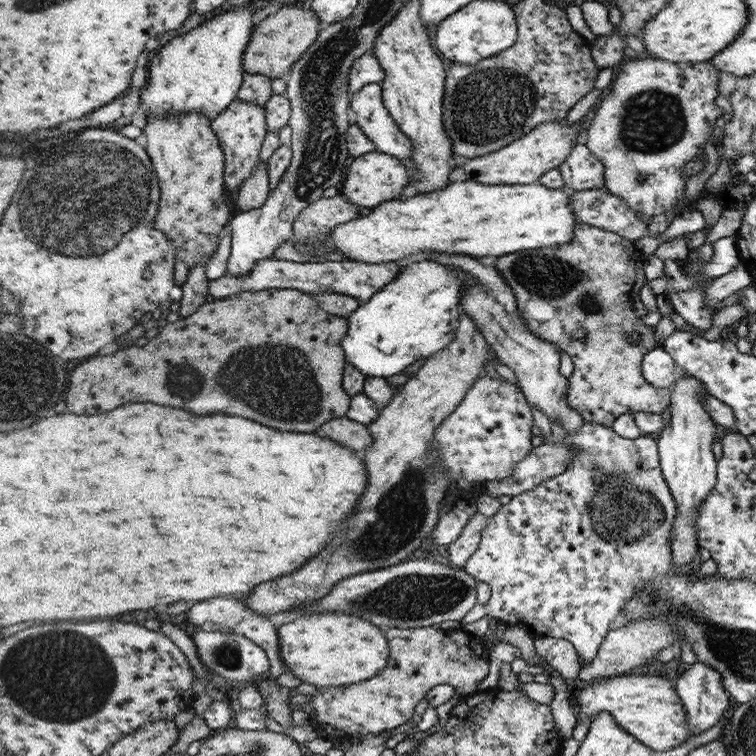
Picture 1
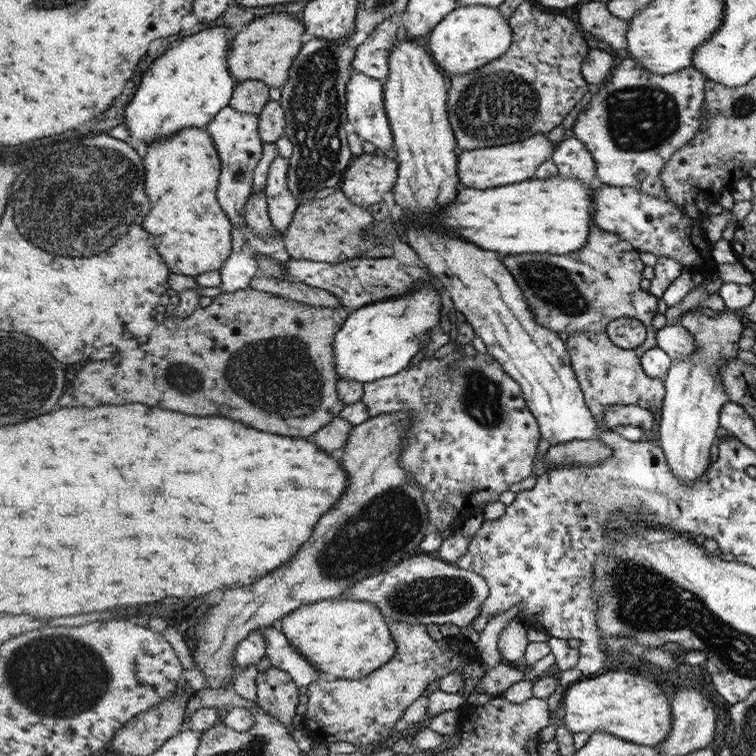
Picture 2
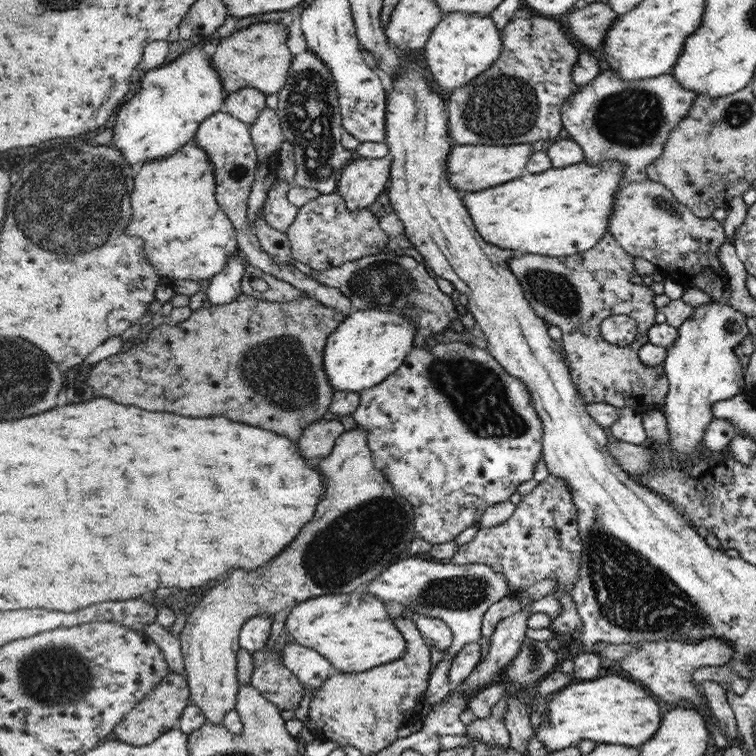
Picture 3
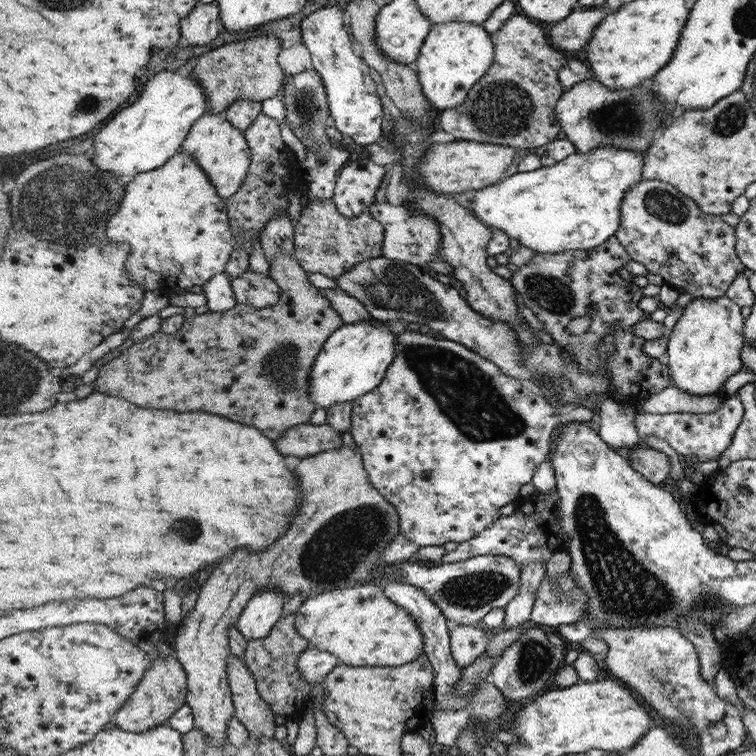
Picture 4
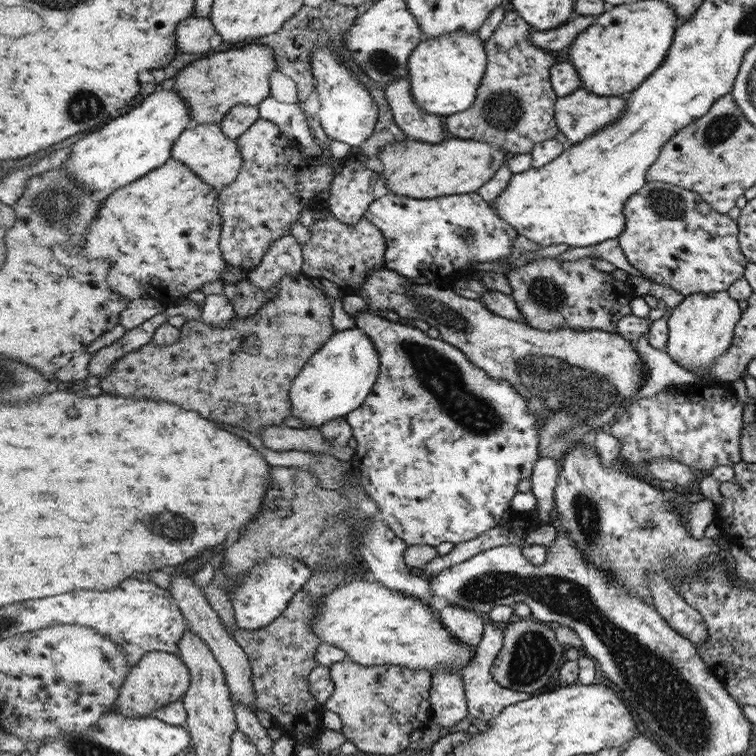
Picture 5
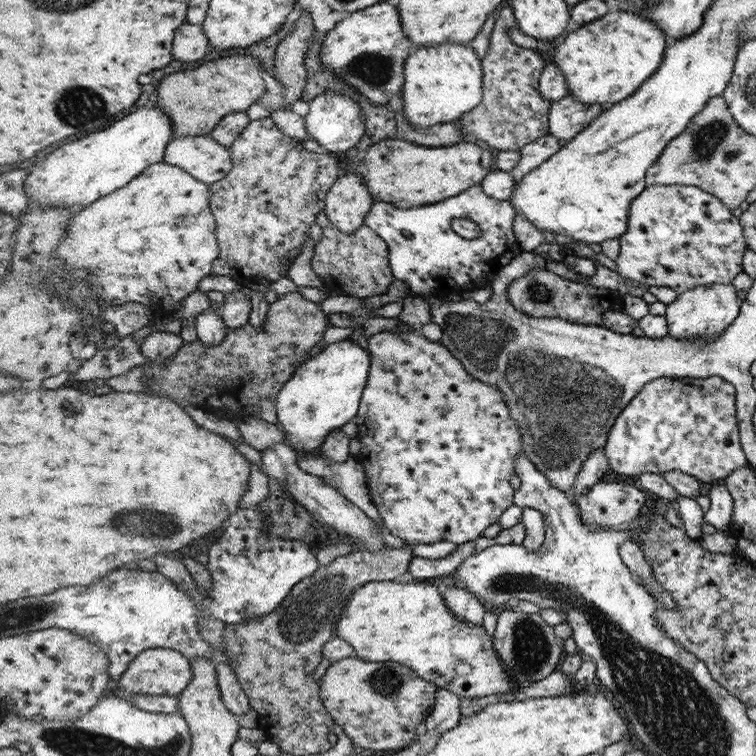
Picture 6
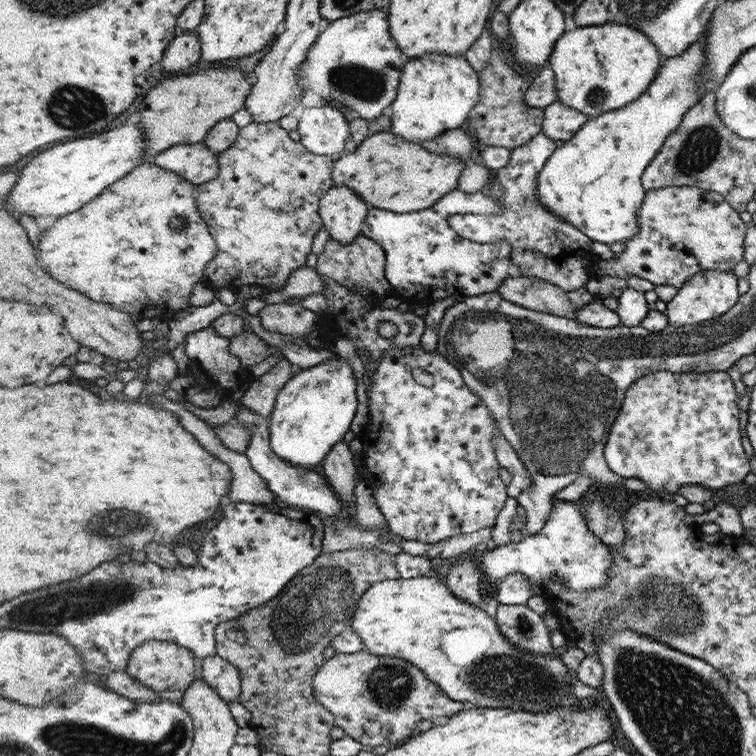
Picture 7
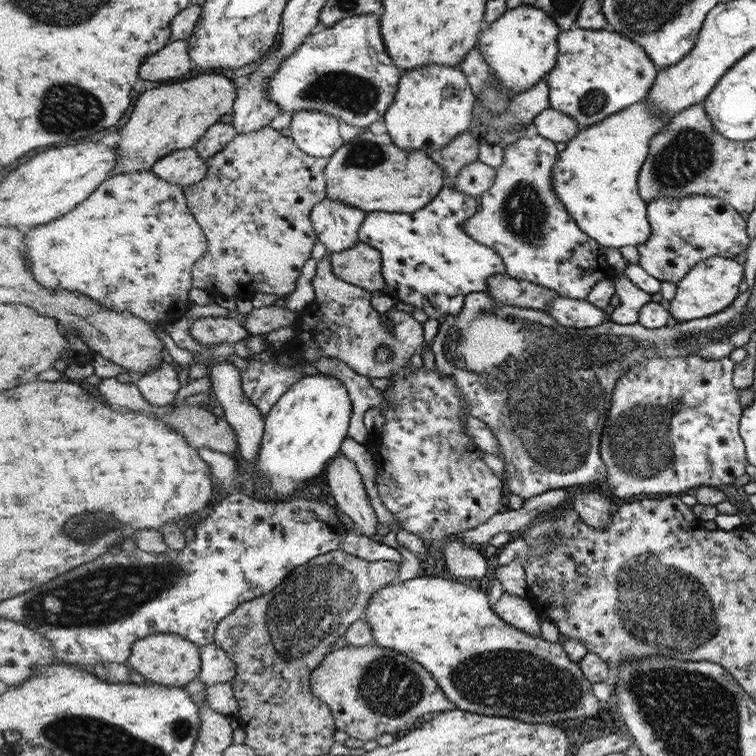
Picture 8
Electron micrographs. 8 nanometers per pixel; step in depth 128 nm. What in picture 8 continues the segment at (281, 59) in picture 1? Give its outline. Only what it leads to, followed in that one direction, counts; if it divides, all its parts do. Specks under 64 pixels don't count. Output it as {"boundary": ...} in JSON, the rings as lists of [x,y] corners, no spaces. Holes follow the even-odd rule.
{"boundary":[[[203,71],[192,80],[175,82],[170,85],[157,87],[144,92],[131,114],[130,120],[119,131],[120,141],[116,144],[118,148],[118,165],[114,171],[114,177],[120,174],[130,174],[134,171],[153,170],[156,163],[173,152],[195,148],[204,138],[204,135],[218,122],[224,114],[233,111],[238,95],[238,88],[232,79],[212,71]]]}

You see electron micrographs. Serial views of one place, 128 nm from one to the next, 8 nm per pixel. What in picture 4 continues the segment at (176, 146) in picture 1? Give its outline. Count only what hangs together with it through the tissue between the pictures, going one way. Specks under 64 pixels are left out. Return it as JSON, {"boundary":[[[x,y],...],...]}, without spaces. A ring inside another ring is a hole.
{"boundary":[[[181,150],[162,168],[141,173],[128,181],[127,188],[122,207],[108,226],[108,238],[112,242],[132,244],[128,275],[144,291],[168,290],[172,295],[181,294],[190,291],[194,286],[206,287],[206,284],[225,272],[226,263],[236,244],[227,205],[211,176],[208,176],[208,172],[192,154]]]}

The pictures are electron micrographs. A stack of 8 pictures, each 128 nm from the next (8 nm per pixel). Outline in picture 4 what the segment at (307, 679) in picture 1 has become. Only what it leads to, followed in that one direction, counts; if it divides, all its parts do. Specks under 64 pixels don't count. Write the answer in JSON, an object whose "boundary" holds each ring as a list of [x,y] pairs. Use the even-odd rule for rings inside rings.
{"boundary":[[[362,583],[345,589],[334,589],[308,596],[294,614],[296,631],[310,641],[311,646],[332,652],[344,664],[360,667],[390,667],[412,662],[423,652],[424,633],[416,619],[396,601],[390,602],[381,587]]]}

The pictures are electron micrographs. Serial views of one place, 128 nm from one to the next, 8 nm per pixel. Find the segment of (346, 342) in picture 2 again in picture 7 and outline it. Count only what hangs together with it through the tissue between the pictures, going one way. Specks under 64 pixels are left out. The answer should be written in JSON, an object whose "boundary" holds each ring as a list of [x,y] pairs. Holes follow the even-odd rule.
{"boundary":[[[344,358],[326,360],[322,364],[306,369],[296,369],[290,380],[282,386],[278,393],[271,416],[268,418],[270,432],[270,448],[276,456],[284,458],[284,462],[312,470],[316,468],[334,448],[334,444],[342,441],[350,430],[350,424],[356,414],[358,398],[356,396],[357,380],[352,367]]]}

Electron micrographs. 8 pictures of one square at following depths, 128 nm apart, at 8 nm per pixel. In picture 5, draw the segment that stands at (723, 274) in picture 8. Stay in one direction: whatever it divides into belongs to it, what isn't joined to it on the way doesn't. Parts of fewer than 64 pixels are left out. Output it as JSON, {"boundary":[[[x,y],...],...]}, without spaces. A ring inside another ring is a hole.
{"boundary":[[[727,291],[694,293],[686,296],[669,315],[667,326],[670,329],[670,339],[667,341],[667,354],[684,369],[696,373],[700,380],[712,382],[712,374],[708,372],[714,360],[723,356],[731,347],[736,324],[739,324],[740,306]]]}

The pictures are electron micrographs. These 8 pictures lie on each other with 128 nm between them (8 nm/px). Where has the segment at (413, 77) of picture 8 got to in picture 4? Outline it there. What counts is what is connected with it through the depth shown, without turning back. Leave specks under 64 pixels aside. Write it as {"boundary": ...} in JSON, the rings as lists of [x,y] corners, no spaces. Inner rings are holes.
{"boundary":[[[448,22],[432,27],[431,34],[420,47],[414,68],[424,96],[431,101],[431,105],[438,110],[448,110],[458,108],[467,100],[468,92],[487,75],[494,60],[495,45],[492,44],[491,33],[484,26]]]}

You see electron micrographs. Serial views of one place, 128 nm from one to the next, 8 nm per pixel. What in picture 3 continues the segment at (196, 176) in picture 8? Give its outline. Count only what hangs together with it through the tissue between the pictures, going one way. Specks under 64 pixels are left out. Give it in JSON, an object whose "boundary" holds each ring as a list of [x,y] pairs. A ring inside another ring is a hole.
{"boundary":[[[220,110],[215,115],[206,119],[200,130],[197,132],[195,141],[210,154],[214,166],[216,166],[217,196],[220,205],[232,219],[232,227],[236,231],[236,240],[239,243],[239,251],[252,266],[272,274],[275,278],[288,282],[292,287],[298,288],[298,291],[307,293],[310,298],[321,301],[329,308],[342,313],[345,318],[354,312],[351,299],[344,296],[338,288],[331,288],[321,284],[302,273],[292,264],[283,264],[276,262],[268,252],[266,252],[259,243],[253,229],[248,226],[247,205],[250,201],[251,188],[255,182],[255,175],[258,173],[259,153],[256,152],[255,142],[252,140],[250,124],[238,120],[238,118]]]}

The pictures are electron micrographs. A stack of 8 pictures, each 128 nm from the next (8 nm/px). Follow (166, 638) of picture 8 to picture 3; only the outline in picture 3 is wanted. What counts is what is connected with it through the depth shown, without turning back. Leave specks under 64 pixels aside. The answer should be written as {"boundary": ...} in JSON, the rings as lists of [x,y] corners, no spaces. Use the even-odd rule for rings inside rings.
{"boundary":[[[172,671],[160,685],[152,691],[131,713],[128,713],[122,723],[116,727],[114,737],[128,741],[134,745],[148,745],[160,739],[164,733],[178,728],[184,711],[192,703],[192,690],[187,675]]]}

